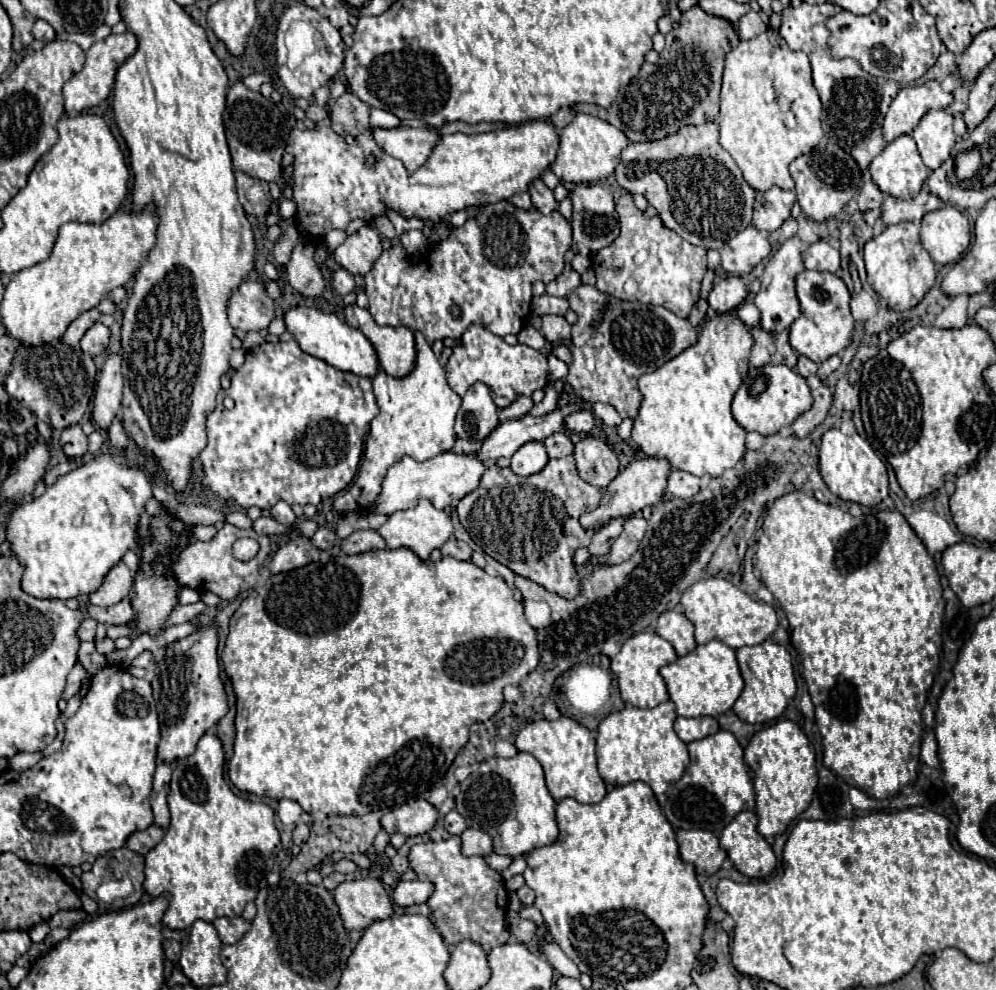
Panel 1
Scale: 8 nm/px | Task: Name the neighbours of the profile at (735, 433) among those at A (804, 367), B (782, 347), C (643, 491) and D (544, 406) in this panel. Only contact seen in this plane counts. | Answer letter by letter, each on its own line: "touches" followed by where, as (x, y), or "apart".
A: apart
B: touches (751, 348)
C: touches (660, 458)
D: apart

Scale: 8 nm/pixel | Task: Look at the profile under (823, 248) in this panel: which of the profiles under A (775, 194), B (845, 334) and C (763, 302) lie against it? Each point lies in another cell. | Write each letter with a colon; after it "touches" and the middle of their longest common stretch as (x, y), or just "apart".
A: apart
B: touches (822, 270)
C: touches (803, 255)

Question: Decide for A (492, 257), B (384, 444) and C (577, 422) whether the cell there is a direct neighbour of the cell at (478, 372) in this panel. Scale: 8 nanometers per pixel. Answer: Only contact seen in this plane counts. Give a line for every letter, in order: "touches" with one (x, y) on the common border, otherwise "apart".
A: touches (485, 326)
B: touches (448, 384)
C: apart

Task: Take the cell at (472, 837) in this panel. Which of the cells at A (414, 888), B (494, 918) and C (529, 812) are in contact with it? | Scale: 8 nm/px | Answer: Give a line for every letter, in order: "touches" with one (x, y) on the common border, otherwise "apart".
A: apart
B: touches (464, 854)
C: touches (487, 834)

